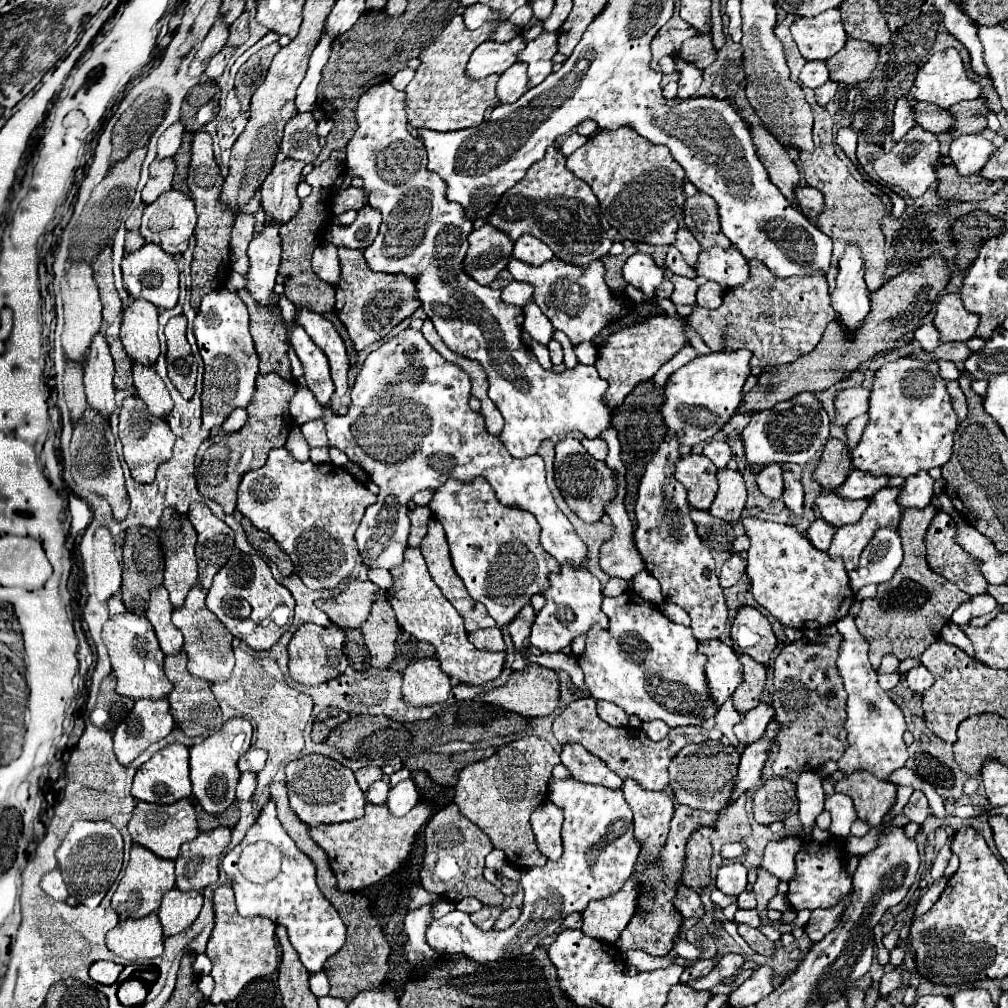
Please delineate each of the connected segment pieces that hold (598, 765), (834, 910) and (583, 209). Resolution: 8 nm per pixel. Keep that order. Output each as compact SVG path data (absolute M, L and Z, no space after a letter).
M565 743L561 749L561 763L571 771L571 775L583 783L605 785L609 789L621 787L621 777L617 777L599 757L587 753L577 743Z
M843 903L835 905L835 907L829 907L829 909L817 909L811 913L811 919L809 923L805 925L805 933L809 935L809 939L813 943L821 941L829 931L835 929L835 925L839 923L841 919L841 913L843 913Z
M551 143L545 157L537 163L533 163L527 171L527 175L513 187L509 189L497 209L493 211L493 217L489 217L489 225L505 231L513 241L517 237L521 237L523 233L529 233L537 239L541 239L543 243L549 245L549 249L555 253L557 259L565 259L567 263L573 263L573 265L587 265L603 255L609 253L609 247L611 247L611 239L607 235L609 231L609 223L605 221L603 213L601 213L601 207L599 207L599 201L597 197L593 195L593 191L589 189L589 185L585 185L585 181L577 179L565 165L565 157L561 153L561 147L559 143Z

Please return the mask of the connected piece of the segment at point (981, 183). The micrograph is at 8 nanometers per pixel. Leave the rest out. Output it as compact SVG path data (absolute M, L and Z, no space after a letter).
M939 165L937 169L937 195L945 201L983 201L1003 185L1003 181L985 181L979 173L961 177L951 165Z

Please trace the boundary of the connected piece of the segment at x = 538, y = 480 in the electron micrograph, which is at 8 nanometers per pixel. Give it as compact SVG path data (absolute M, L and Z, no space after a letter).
M405 329L387 343L383 343L377 351L369 353L365 359L359 375L355 377L355 385L351 391L351 407L347 415L335 415L333 411L323 405L317 405L317 399L309 393L309 387L305 385L303 377L297 379L297 393L291 399L291 415L297 425L307 423L309 419L325 417L327 425L327 439L329 447L335 447L343 451L349 461L363 467L371 481L379 485L379 497L377 503L367 507L365 517L361 519L361 525L355 533L359 553L363 557L363 563L367 567L383 567L391 569L401 565L403 551L407 547L409 537L409 517L407 517L407 501L421 489L437 489L447 479L459 479L459 481L471 481L475 477L485 477L489 485L495 489L497 501L501 505L517 507L523 511L529 511L537 523L541 525L541 545L543 549L553 555L559 563L571 563L571 565L583 565L585 563L585 543L577 537L571 521L559 511L555 505L551 491L545 483L545 463L539 455L531 455L527 459L517 459L507 453L499 437L487 433L485 419L481 413L471 411L469 407L471 397L471 381L469 375L453 365L447 363L423 337L421 331Z

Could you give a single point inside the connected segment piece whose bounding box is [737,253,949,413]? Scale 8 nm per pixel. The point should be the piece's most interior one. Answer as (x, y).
(897, 308)

